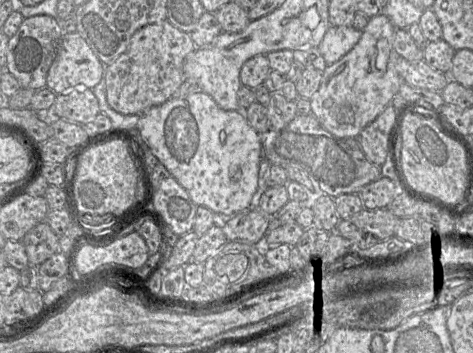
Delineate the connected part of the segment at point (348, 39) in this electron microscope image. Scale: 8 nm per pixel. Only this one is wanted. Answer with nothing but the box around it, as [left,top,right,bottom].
[317,25,362,65]

